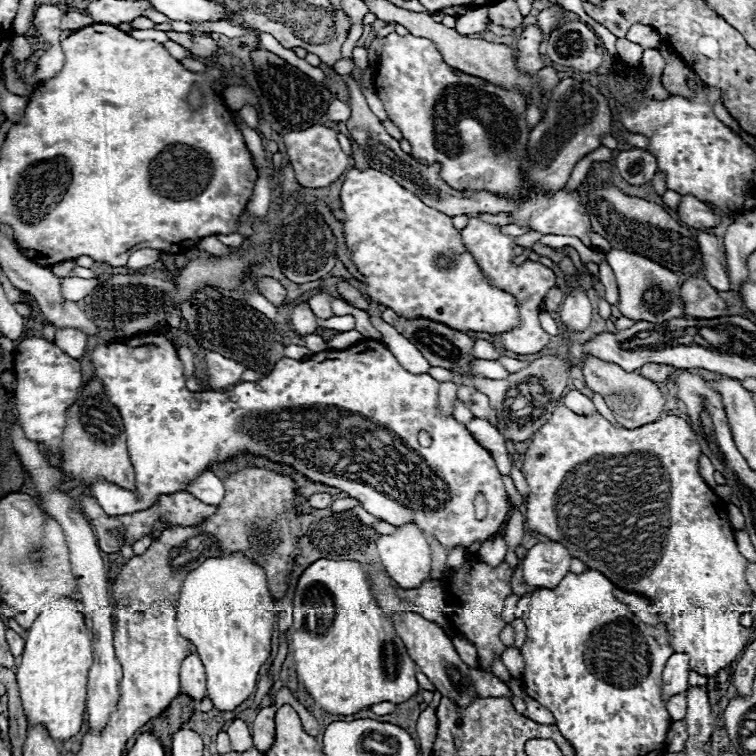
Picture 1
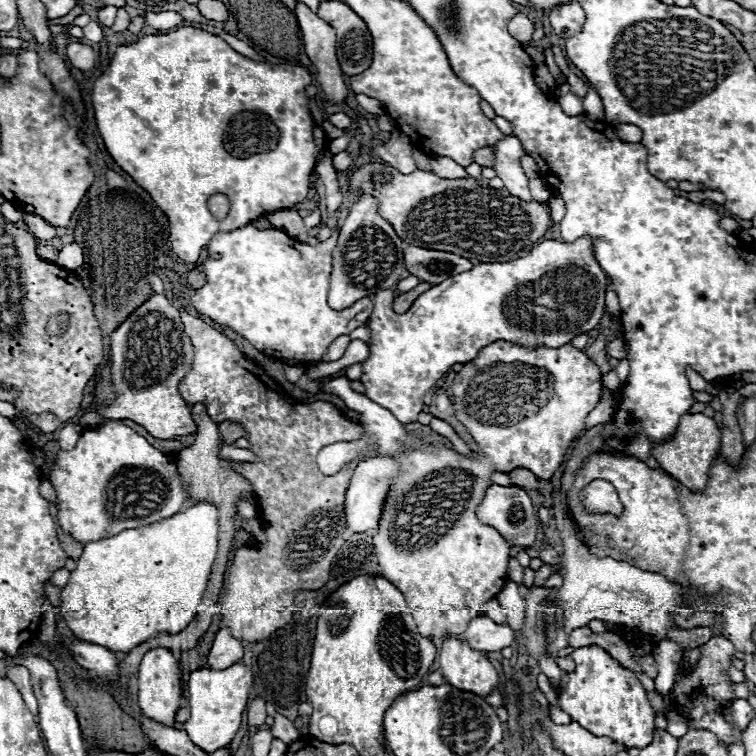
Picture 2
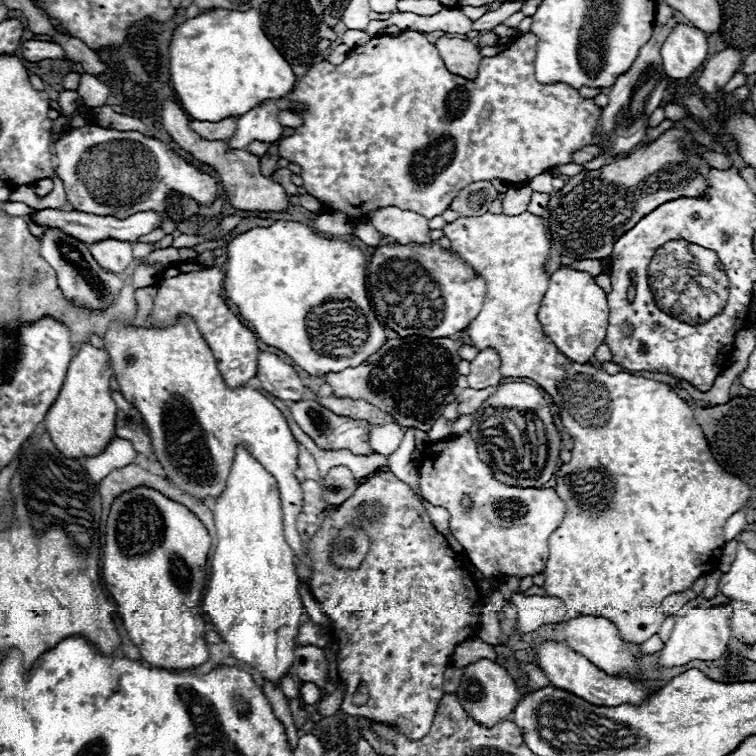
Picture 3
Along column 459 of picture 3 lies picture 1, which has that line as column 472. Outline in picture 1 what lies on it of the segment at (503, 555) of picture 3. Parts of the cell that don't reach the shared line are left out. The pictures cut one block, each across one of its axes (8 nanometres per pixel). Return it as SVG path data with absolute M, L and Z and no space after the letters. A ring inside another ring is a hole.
M146 332L142 336L132 336L132 338L124 340L124 342L104 342L104 344L98 344L90 352L90 360L92 360L92 366L94 366L94 378L98 378L102 382L104 394L106 394L108 402L112 402L112 406L116 406L118 412L120 412L120 416L122 416L128 452L130 455L136 453L136 457L130 457L133 461L136 459L136 464L132 463L136 475L135 490L122 489L116 486L116 484L108 484L106 480L97 481L94 483L94 486L90 486L90 494L94 498L98 498L98 504L110 516L132 514L136 510L144 510L144 506L148 506L148 502L152 502L152 498L156 498L156 494L176 494L176 492L184 490L186 484L190 484L192 480L196 480L202 472L210 470L214 464L228 462L228 460L232 460L232 458L236 458L240 454L264 456L264 458L268 458L272 462L292 466L296 472L300 472L304 478L308 478L312 482L334 486L334 488L346 492L350 498L356 498L370 514L374 514L376 518L386 520L386 522L390 522L394 526L404 524L404 522L416 522L424 532L434 534L436 540L446 550L452 550L458 544L470 546L476 540L484 542L486 538L494 536L500 530L500 526L506 520L506 514L510 512L510 502L508 502L508 496L506 496L506 490L504 490L504 484L502 484L502 476L500 476L500 472L496 468L496 462L490 456L490 452L476 442L476 438L466 430L466 426L462 426L454 418L440 418L438 416L436 402L438 402L438 384L440 382L434 380L430 374L412 374L412 372L404 370L398 364L398 360L394 358L394 354L382 342L378 342L378 340L360 340L358 344L354 344L354 346L350 346L346 350L338 350L338 352L336 350L318 352L318 354L310 356L308 362L292 360L292 358L282 358L282 360L276 362L274 372L270 372L260 382L242 382L242 384L236 384L232 390L212 392L212 394L192 394L192 392L186 390L186 386L184 386L184 382L186 382L184 366L182 366L178 354L176 354L176 346L166 336L162 336L162 334ZM420 430L426 430L432 436L432 444L428 448L422 448L418 444L416 436L418 436ZM162 438L170 438L168 446L166 446L166 442ZM136 492L140 498L138 498ZM476 494L484 494L484 500L486 500L486 506L488 506L484 522L480 522L480 520L474 518L474 498L476 498Z

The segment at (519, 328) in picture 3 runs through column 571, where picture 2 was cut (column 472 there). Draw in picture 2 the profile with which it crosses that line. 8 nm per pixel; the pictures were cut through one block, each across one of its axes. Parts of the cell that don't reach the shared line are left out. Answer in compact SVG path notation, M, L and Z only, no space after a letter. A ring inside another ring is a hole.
M496 340L496 342L488 344L488 346L484 346L484 348L478 352L478 356L476 356L474 360L470 360L470 362L464 364L464 368L456 374L454 384L452 384L452 400L454 400L454 408L456 408L456 418L468 428L468 432L474 436L474 442L476 442L478 448L480 448L480 452L474 452L474 454L476 454L474 460L472 460L472 458L466 458L466 456L462 456L462 454L458 454L458 452L452 450L452 448L446 448L446 446L440 444L440 442L426 442L424 438L420 438L420 436L416 436L416 434L408 434L408 432L402 428L402 424L396 422L396 418L392 418L392 414L390 414L388 410L384 410L382 406L376 406L376 404L374 404L372 400L368 400L366 396L354 392L354 390L350 388L350 380L344 378L344 376L332 378L332 380L324 382L322 388L324 388L324 392L330 392L330 394L340 396L340 398L346 402L348 408L360 412L360 416L362 416L362 418L360 418L360 424L364 426L364 438L360 438L360 442L340 442L340 444L324 446L324 448L320 450L316 462L318 462L318 468L320 468L322 474L334 474L334 472L340 470L346 462L358 458L362 450L368 452L368 450L372 448L372 444L378 446L374 454L390 454L390 456L396 456L398 462L400 462L400 476L396 478L396 482L392 484L392 488L390 488L390 492L388 492L386 506L384 506L384 512L382 512L382 520L380 520L380 526L378 526L378 530L376 530L376 536L374 536L374 550L376 550L378 562L380 562L380 576L388 578L388 580L404 594L404 598L406 598L406 602L408 602L408 608L410 608L410 612L412 612L412 616L414 616L414 620L416 620L416 624L418 624L418 630L420 630L424 636L428 636L428 638L444 638L444 636L448 636L448 634L460 634L460 632L464 632L466 626L468 626L468 622L470 622L472 618L478 616L478 610L480 610L486 602L496 600L498 592L500 592L500 590L504 588L504 584L508 582L508 578L506 578L506 566L508 566L508 560L510 560L510 556L508 556L510 546L504 542L504 538L502 538L492 526L484 526L484 524L480 524L480 520L476 518L476 506L482 502L484 490L492 484L492 482L490 482L490 474L492 474L492 472L510 472L510 470L514 470L514 468L526 468L526 470L534 472L538 478L544 478L544 480L552 478L554 472L556 472L556 470L560 468L560 464L564 462L564 454L566 454L568 446L570 446L570 442L582 432L582 428L584 428L584 418L588 416L588 412L592 412L592 410L596 408L596 404L598 404L598 400L600 400L600 392L602 392L602 374L600 374L600 370L596 368L596 364L594 364L590 358L586 358L586 354L584 354L582 350L574 348L572 344L564 344L564 346L560 346L560 348L548 348L548 346L524 348L524 346L506 342L506 340ZM402 446L418 446L418 450L402 452Z

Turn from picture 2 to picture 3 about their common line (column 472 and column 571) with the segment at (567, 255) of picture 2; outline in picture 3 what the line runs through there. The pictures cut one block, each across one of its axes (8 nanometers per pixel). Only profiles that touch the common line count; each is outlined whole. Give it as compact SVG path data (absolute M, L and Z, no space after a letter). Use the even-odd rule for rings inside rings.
M558 268L550 276L548 290L540 302L538 320L562 354L572 358L574 362L588 362L594 356L596 348L604 344L608 316L610 310L606 292L594 282L588 272L574 268Z

